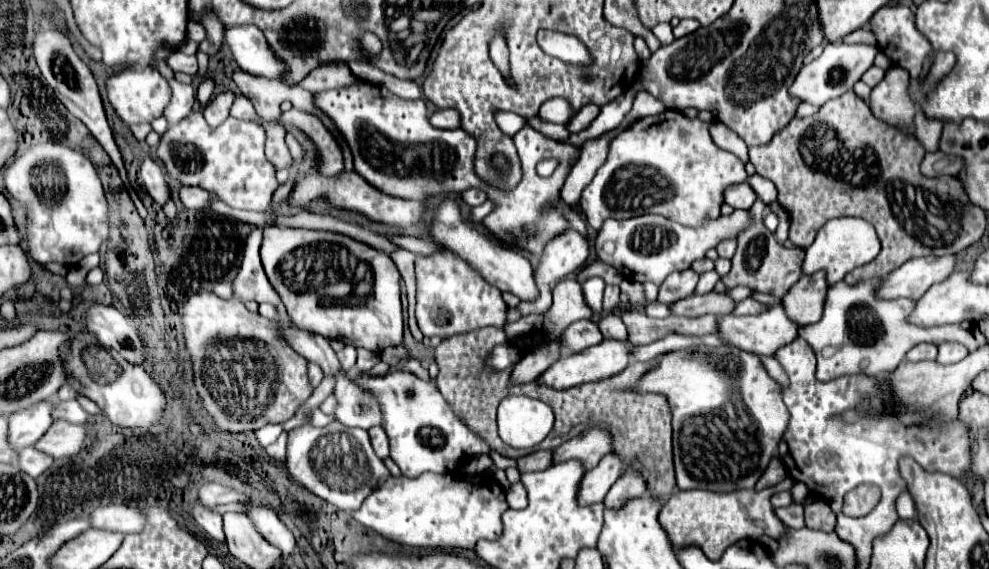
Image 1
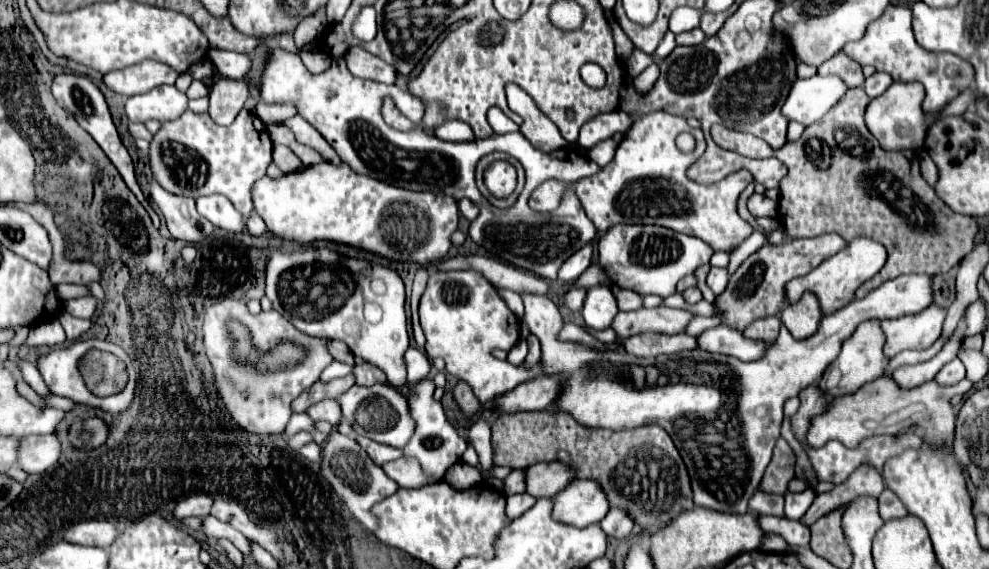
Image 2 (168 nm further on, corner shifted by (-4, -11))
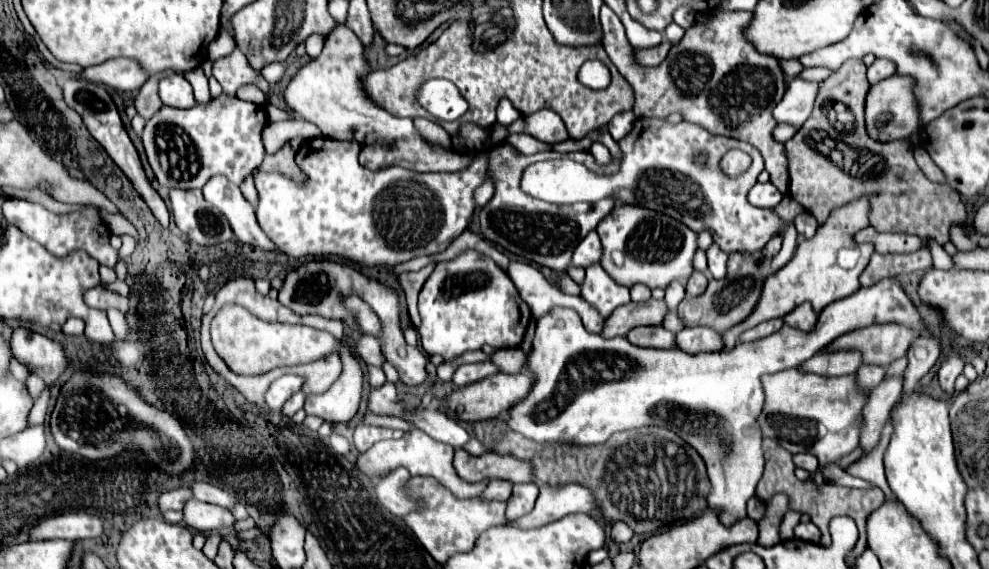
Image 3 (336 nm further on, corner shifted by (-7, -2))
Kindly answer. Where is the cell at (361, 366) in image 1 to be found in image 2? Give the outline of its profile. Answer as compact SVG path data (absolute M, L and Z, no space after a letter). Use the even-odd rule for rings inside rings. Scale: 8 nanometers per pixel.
M369 362L355 364L353 374L355 374L355 384L357 386L373 386L373 384L385 384L387 382L383 370L379 370L377 366L373 366Z

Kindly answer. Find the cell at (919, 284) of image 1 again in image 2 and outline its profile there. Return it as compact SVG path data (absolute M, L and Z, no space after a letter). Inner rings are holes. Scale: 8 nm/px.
M903 274L893 280L883 282L875 290L871 290L865 298L849 302L841 310L823 316L819 330L805 338L795 340L785 326L781 326L779 338L765 350L765 358L753 362L741 362L731 356L711 354L703 350L691 350L681 354L661 354L655 358L637 358L627 352L617 350L593 350L581 342L563 342L559 340L559 332L563 328L563 318L559 308L547 296L523 296L525 302L525 324L541 342L541 372L545 376L561 376L561 396L553 402L553 410L565 410L573 414L577 422L589 428L605 428L605 430L627 430L647 424L663 426L665 432L673 438L681 458L687 464L691 486L693 486L693 500L697 506L713 508L717 512L729 514L745 514L747 502L755 494L763 472L771 460L773 446L781 432L783 422L783 404L787 398L797 396L805 386L815 384L825 368L837 358L841 342L853 334L853 330L865 320L885 320L885 318L899 318L907 314L917 314L931 304L931 276L927 274ZM727 384L733 388L733 404L725 408L729 402Z

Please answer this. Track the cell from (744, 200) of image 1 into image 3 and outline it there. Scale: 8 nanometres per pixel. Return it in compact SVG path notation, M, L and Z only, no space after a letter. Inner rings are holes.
M768 181L768 183L756 183L750 193L748 193L748 201L754 207L766 207L772 209L782 201L782 195L778 193L778 189Z

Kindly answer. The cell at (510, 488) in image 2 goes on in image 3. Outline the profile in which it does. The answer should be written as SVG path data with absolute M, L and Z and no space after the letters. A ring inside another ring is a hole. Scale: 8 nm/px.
M492 479L482 497L488 497L488 501L508 501L510 493L512 493L512 483L510 481Z

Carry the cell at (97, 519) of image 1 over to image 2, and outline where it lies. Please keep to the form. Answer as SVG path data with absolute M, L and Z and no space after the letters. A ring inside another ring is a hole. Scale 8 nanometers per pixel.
M87 520L87 522L77 522L65 532L65 540L81 546L97 546L97 548L107 548L113 544L117 538L117 530L105 522L105 520Z

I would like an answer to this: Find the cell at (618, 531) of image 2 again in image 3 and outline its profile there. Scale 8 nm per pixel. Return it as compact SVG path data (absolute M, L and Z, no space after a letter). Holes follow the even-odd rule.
M614 521L612 525L612 539L616 543L628 543L634 537L634 531L624 521Z

